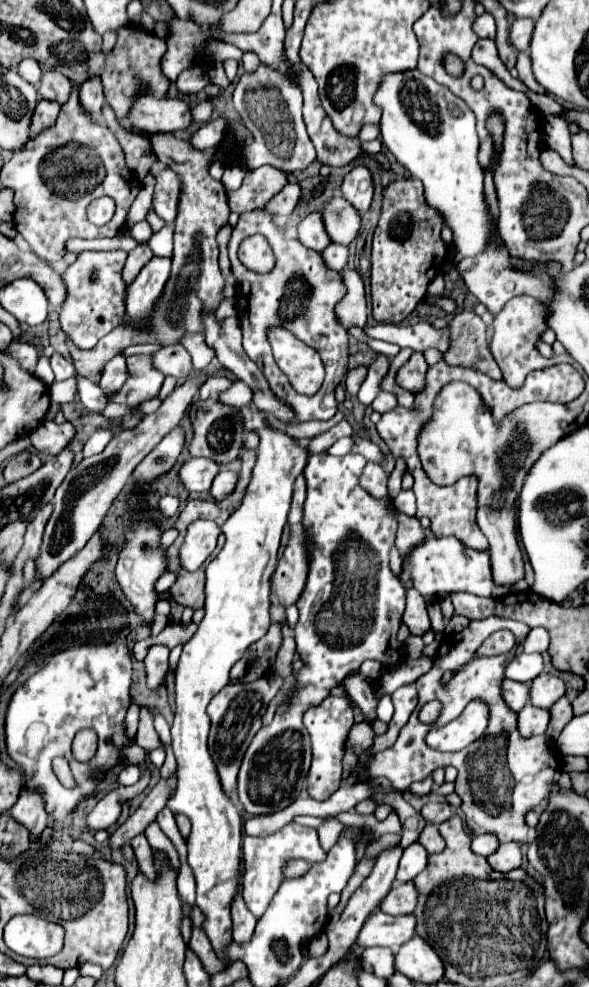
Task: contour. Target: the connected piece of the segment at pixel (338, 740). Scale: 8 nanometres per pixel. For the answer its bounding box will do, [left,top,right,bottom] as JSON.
[303,695,355,801]

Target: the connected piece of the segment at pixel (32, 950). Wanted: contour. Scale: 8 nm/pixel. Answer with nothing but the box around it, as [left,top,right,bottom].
[5,915,65,957]

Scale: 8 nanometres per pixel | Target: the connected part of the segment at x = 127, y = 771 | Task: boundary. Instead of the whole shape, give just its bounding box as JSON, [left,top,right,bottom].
[119,765,141,785]

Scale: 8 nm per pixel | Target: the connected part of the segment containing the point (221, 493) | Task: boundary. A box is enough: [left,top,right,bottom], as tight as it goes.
[211,471,239,501]

